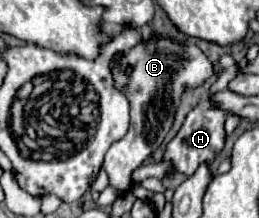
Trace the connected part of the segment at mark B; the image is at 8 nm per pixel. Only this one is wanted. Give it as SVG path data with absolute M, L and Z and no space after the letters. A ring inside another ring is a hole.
M154 40L154 42L142 42L142 46L136 46L132 50L122 52L120 66L114 70L114 84L118 90L122 90L130 100L130 130L128 134L114 142L110 150L106 152L102 170L108 174L110 186L116 190L118 196L132 190L132 172L162 144L164 136L168 134L174 112L180 104L180 96L186 86L200 86L214 74L214 66L210 60L200 52L200 48L194 46L194 64L190 66L190 56L186 56L186 62L178 58L180 46L168 40ZM146 44L146 46L144 46ZM132 64L134 72L132 76L126 76L126 66Z

